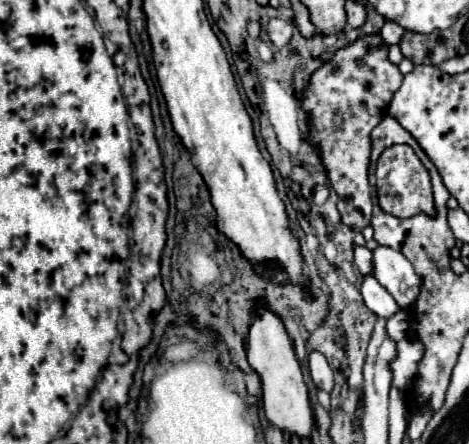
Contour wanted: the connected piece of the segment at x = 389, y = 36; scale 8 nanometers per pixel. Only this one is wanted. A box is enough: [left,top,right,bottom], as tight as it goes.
[379,22,403,46]

